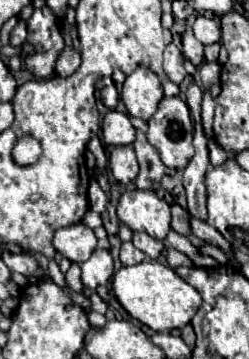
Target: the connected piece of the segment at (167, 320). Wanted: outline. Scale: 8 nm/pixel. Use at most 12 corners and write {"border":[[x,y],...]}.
{"border":[[150,258],[122,266],[112,292],[154,332],[184,328],[200,294]]}

